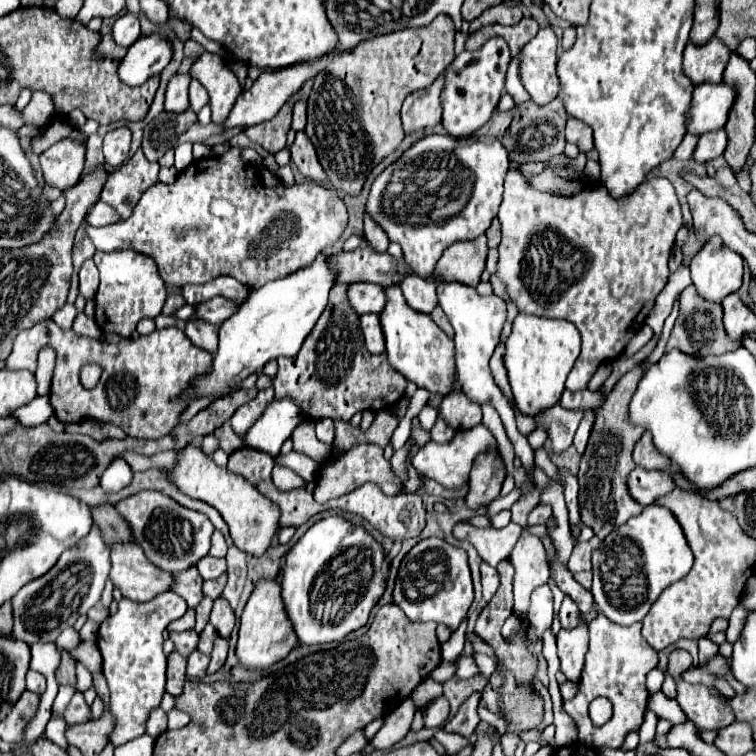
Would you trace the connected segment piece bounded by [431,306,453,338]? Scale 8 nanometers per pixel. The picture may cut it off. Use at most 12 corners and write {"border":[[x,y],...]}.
{"border":[[437,306],[431,320],[453,338],[453,328],[445,312]]}

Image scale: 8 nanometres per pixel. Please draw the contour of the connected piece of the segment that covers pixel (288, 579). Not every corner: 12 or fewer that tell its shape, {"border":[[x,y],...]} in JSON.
{"border":[[343,516],[289,550],[301,644],[345,638],[385,592],[383,546]]}

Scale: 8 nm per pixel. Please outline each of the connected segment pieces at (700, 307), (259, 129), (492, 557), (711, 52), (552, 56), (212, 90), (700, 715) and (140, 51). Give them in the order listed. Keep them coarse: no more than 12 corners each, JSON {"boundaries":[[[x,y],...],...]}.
{"boundaries":[[[695,286],[681,294],[681,308],[667,342],[689,356],[737,350],[723,328],[723,308]],[[307,80],[269,122],[245,128],[251,142],[269,154],[285,148],[293,104],[309,98]],[[453,526],[457,540],[471,542],[483,562],[497,566],[515,548],[521,528]],[[713,36],[685,46],[683,68],[695,84],[721,82],[731,50]],[[551,26],[521,50],[519,76],[535,104],[559,92]],[[205,52],[191,76],[209,92],[215,124],[223,124],[241,86],[217,54]],[[679,678],[677,702],[701,730],[735,720],[729,702]],[[153,32],[129,46],[117,74],[141,86],[169,64],[173,42]]]}

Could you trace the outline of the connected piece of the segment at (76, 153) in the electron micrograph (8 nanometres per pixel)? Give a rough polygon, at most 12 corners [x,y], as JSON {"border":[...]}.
{"border":[[61,140],[41,154],[45,184],[79,182],[85,144]]}

